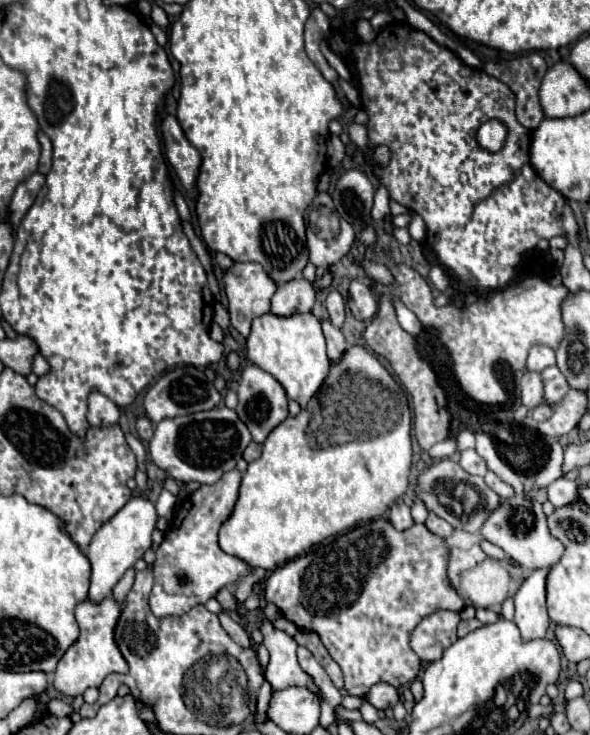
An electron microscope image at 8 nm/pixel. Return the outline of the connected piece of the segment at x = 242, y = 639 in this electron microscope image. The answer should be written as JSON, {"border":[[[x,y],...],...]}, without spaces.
{"border":[[[219,613],[219,621],[221,621],[221,627],[227,631],[227,635],[237,643],[237,645],[241,645],[241,647],[251,647],[251,641],[249,641],[249,635],[245,633],[245,629],[237,623],[237,621],[233,621],[227,613]]]}

